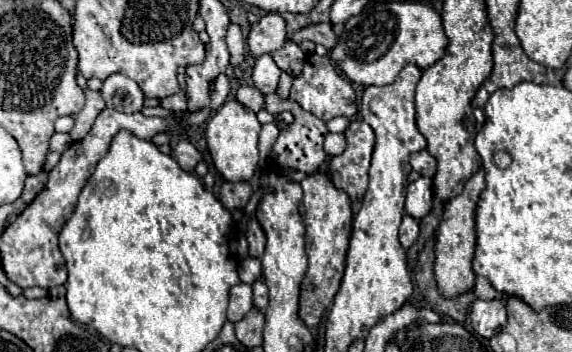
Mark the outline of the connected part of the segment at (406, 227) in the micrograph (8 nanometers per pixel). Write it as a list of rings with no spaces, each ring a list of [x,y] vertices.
[[[404,215],[400,225],[400,243],[404,249],[408,249],[418,239],[418,221],[410,215]]]

